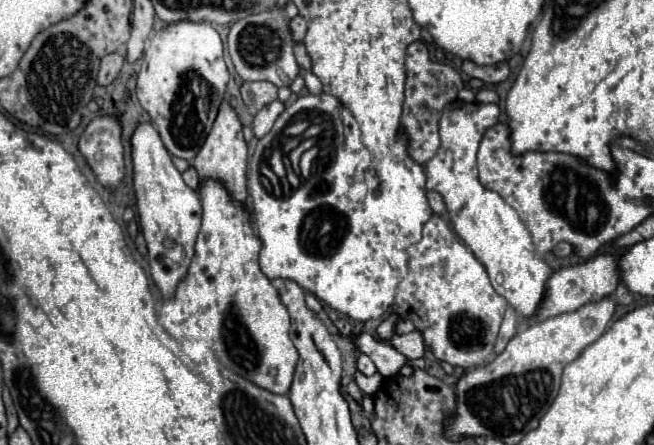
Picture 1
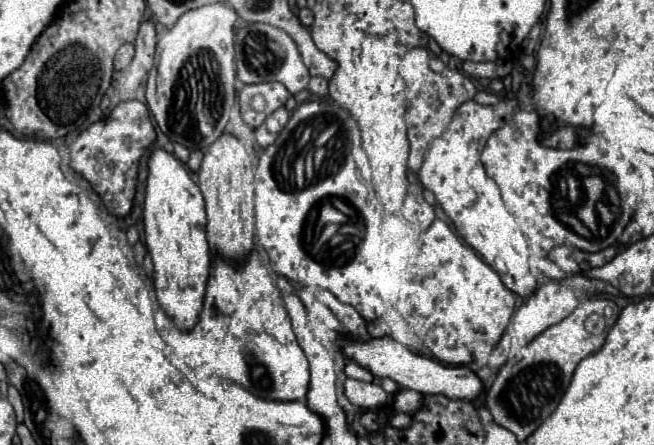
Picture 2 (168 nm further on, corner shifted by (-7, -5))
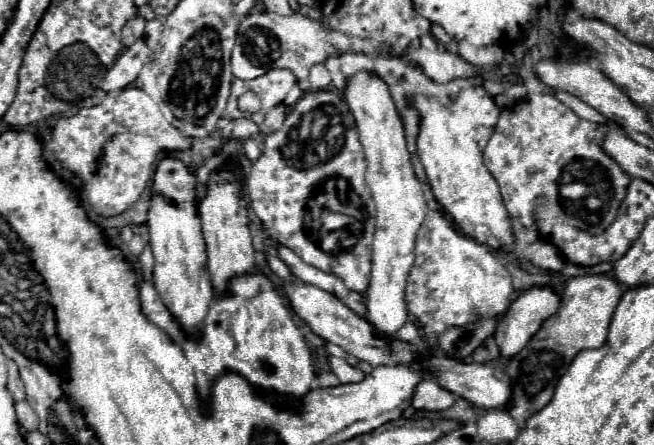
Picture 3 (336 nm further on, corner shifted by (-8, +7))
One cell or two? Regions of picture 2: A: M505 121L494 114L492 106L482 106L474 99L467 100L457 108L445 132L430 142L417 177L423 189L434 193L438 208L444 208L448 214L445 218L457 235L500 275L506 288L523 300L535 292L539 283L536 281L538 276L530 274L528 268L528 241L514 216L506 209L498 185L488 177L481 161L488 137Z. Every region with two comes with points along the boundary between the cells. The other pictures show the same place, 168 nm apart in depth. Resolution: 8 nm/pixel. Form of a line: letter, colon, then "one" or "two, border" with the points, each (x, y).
A: one

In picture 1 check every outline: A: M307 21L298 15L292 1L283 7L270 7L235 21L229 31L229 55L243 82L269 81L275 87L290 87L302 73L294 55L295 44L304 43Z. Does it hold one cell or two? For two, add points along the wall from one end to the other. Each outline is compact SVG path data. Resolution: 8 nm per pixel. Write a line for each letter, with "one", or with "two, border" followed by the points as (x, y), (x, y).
A: two, border (297, 13), (289, 24), (291, 38), (296, 43)

